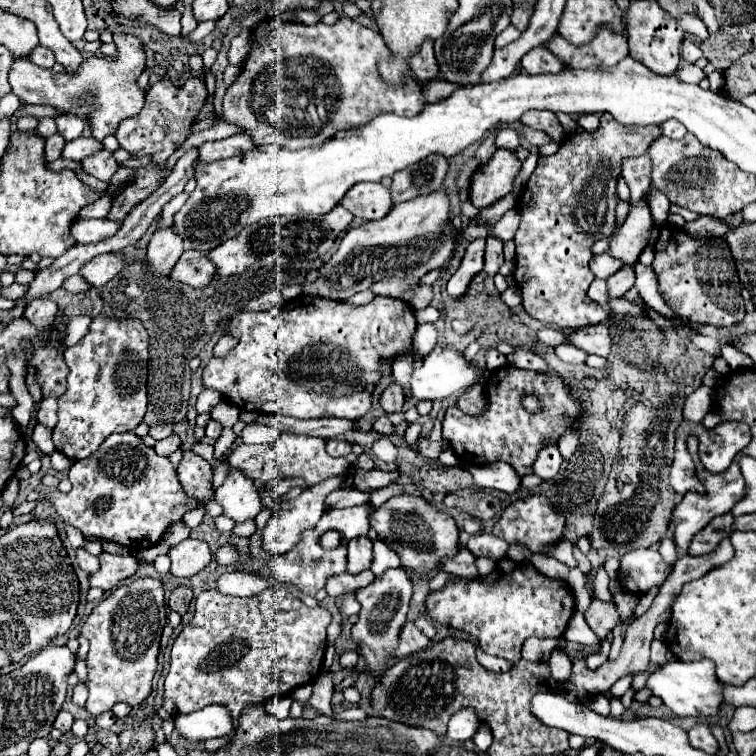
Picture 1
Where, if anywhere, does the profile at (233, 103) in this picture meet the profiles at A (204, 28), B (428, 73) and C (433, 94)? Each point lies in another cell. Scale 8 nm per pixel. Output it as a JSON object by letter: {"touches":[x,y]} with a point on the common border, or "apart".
{"A":"apart","B":{"touches":[416,78]},"C":{"touches":[423,93]}}

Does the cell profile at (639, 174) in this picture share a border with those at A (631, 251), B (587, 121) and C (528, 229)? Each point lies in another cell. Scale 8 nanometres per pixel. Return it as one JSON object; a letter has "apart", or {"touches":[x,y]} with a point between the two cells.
{"A":{"touches":[638,200]},"B":"apart","C":{"touches":[629,158]}}

